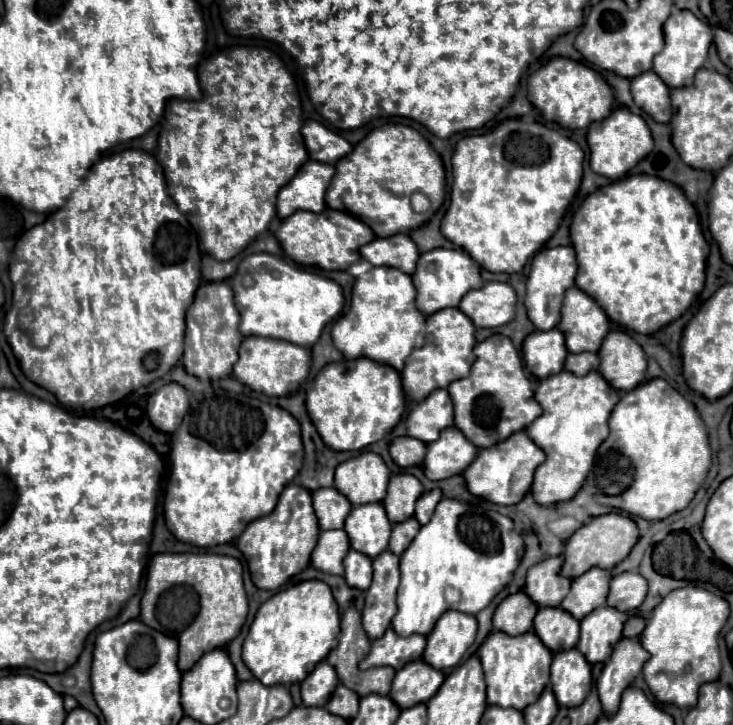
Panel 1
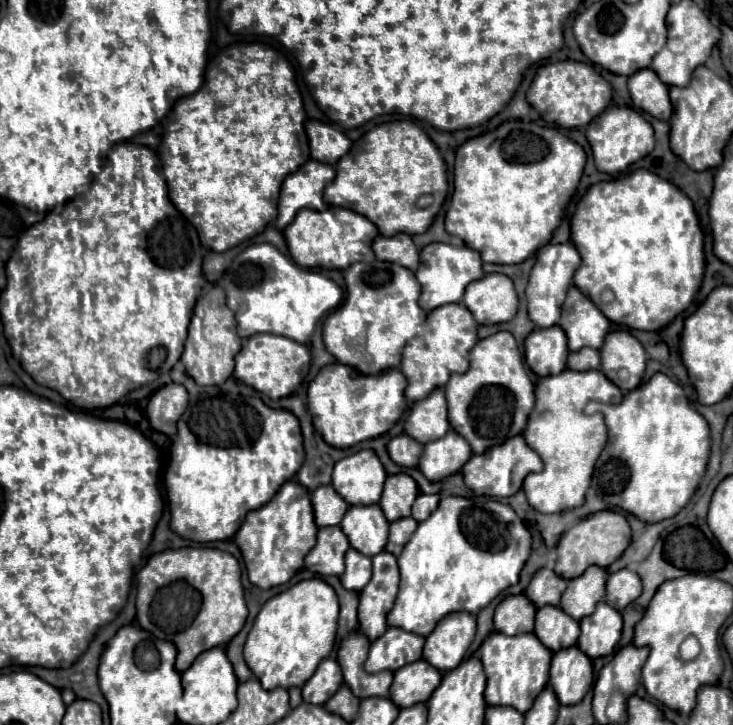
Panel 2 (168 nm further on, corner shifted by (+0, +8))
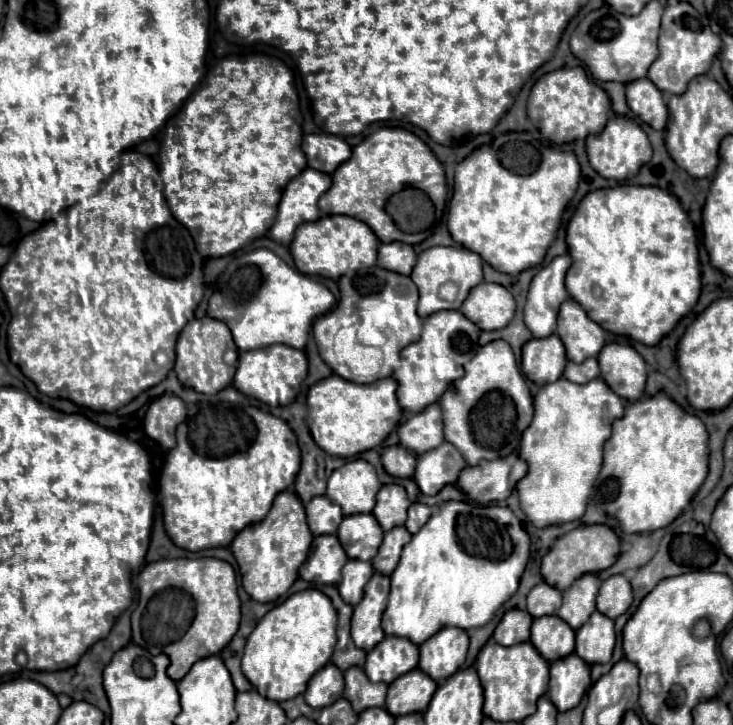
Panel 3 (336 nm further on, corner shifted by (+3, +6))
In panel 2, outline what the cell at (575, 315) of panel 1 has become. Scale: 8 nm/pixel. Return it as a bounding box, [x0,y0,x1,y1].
[558,287,610,351]

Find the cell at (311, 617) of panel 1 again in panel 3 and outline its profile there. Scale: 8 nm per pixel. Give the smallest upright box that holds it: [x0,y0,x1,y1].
[243,589,337,701]

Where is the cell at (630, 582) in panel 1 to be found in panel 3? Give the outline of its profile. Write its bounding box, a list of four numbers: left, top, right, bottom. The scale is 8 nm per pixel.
[597,575,633,619]

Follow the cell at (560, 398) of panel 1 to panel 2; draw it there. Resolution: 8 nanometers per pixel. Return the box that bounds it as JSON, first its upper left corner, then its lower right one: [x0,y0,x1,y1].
[522,369,624,513]

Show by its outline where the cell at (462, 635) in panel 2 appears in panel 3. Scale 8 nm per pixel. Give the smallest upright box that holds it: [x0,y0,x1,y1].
[419,627,469,683]

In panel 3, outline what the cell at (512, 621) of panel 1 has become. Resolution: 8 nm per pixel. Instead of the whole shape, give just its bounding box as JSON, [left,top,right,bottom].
[493,609,533,645]

